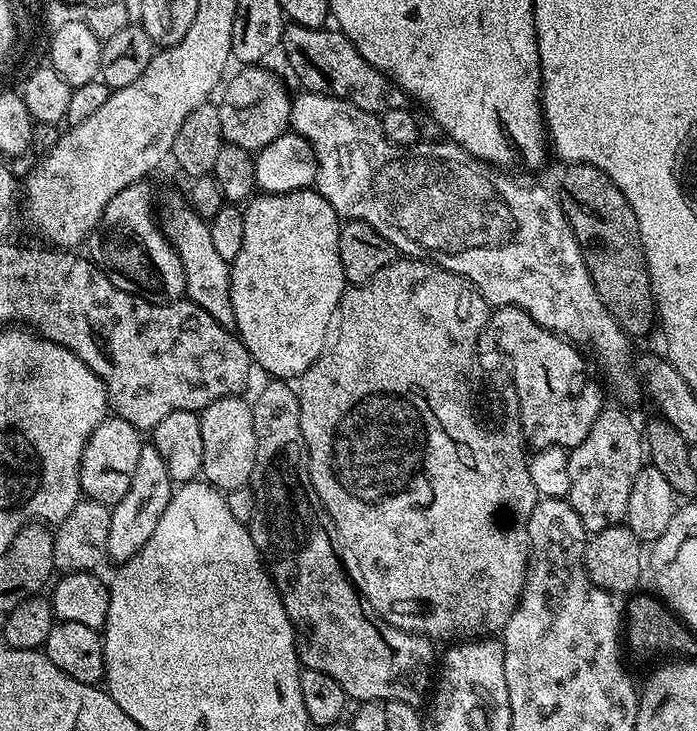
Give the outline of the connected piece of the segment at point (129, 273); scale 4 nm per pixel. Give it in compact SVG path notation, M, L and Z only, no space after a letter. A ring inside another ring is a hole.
M141 182L126 186L110 202L104 211L104 217L96 224L86 241L86 252L92 263L97 264L110 278L118 290L126 290L135 296L141 296L147 300L153 300L156 304L168 304L171 300L181 299L185 295L186 274L182 258L172 249L171 244L164 238L164 233L154 223L154 216L148 213L148 188L147 183Z

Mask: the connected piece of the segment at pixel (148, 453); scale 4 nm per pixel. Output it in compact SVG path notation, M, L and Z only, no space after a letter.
M150 442L141 443L138 466L134 469L134 478L130 478L130 490L126 490L120 501L110 508L110 538L106 538L109 561L116 560L117 565L125 564L139 554L146 542L150 542L158 526L158 518L162 518L173 491L174 481L166 470L166 462L162 462L162 454L158 454L158 450Z

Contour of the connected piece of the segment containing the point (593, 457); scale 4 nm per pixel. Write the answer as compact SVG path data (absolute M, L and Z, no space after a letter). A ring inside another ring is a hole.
M605 406L601 408L594 426L590 426L590 434L582 438L580 445L568 452L570 466L570 490L567 499L582 518L582 526L589 534L598 533L608 527L619 525L628 515L630 506L630 490L634 490L634 478L638 478L638 470L646 463L646 441L641 429L620 408Z

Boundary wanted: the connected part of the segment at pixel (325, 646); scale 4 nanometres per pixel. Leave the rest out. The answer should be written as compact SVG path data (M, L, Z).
M272 378L267 382L269 384L257 394L256 400L253 399L251 401L252 413L254 414L256 461L254 462L254 474L252 475L250 487L252 491L256 493L256 513L252 519L250 531L256 543L256 548L260 551L260 559L266 562L268 575L271 576L272 581L276 583L276 589L279 590L280 597L282 598L282 606L286 606L286 614L290 618L293 630L296 631L296 652L300 655L300 663L304 668L322 670L322 674L330 674L330 678L334 678L334 682L338 682L338 686L342 686L344 695L348 697L349 701L379 700L381 702L387 702L389 700L397 700L398 702L406 702L407 704L417 706L423 705L423 700L425 703L426 697L433 687L434 665L438 660L438 652L432 649L435 648L433 641L429 640L427 636L420 636L416 632L407 632L398 626L390 626L390 622L386 622L381 616L376 615L376 613L368 607L364 597L360 595L353 577L351 575L348 577L347 574L344 573L344 564L336 557L336 548L338 552L338 549L341 547L340 535L334 526L334 522L330 518L330 514L322 506L322 502L314 490L314 482L310 478L308 451L306 450L306 442L302 438L300 397L297 389L287 380Z

